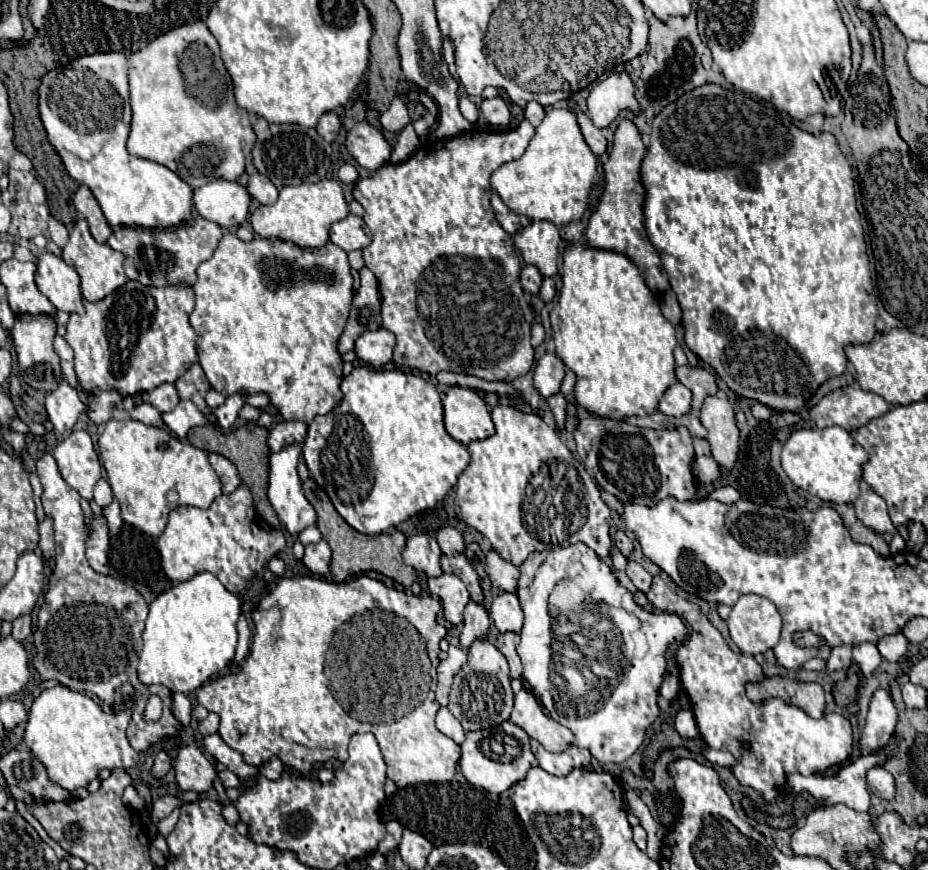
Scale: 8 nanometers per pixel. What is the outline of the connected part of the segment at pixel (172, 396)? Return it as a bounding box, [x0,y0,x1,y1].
[144,384,180,412]

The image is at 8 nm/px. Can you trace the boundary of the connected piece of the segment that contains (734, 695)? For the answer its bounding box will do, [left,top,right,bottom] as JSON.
[646,576,854,802]

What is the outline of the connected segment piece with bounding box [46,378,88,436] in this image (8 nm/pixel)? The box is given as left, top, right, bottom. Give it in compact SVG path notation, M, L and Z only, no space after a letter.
M62 378L58 388L46 396L46 410L50 422L54 422L54 432L62 436L64 432L72 430L76 420L86 414L88 408L80 402L76 388L72 388L66 378Z

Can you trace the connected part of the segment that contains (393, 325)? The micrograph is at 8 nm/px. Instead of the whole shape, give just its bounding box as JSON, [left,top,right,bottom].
[354,120,534,382]

